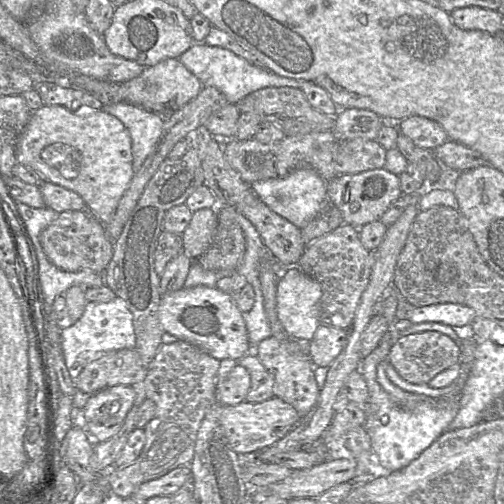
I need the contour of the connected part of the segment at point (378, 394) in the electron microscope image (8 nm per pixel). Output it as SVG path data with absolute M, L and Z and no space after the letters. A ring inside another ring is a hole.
M403 319L395 323L395 325L385 333L379 344L361 360L360 372L365 379L369 391L369 398L367 404L364 406L366 413L366 422L364 429L370 438L370 445L372 451L377 455L377 460L383 473L390 473L400 470L408 466L413 460L417 459L420 454L429 448L451 423L459 408L460 395L455 395L449 400L424 401L424 403L416 403L407 407L394 401L378 384L376 380L376 367L384 361L391 349L391 347L402 337L402 333L410 328L413 323L409 320Z

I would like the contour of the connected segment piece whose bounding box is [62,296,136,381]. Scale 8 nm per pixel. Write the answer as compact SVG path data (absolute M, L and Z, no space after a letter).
M117 296L108 303L88 302L82 316L71 326L62 329L62 349L72 381L90 362L116 350L135 349L135 346L132 313L126 302Z

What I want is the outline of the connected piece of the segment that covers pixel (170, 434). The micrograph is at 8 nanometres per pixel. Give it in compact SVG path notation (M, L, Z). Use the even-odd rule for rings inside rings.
M186 341L161 345L144 379L146 396L156 405L154 417L144 427L145 445L131 465L112 467L106 472L114 497L127 499L142 483L159 478L177 467L190 465L201 421L216 401L219 366L220 360Z

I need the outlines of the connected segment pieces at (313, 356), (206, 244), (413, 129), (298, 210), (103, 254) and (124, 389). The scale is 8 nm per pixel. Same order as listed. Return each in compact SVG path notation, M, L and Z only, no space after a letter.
M321 323L309 344L309 358L314 367L329 368L343 350L346 339L347 330Z
M203 208L193 212L192 218L181 234L183 252L193 261L211 246L218 225L217 210Z
M409 116L397 122L398 130L416 146L433 150L448 140L448 135L435 121L422 116Z
M303 167L284 178L253 182L251 190L269 209L301 229L324 209L327 199L326 182L315 170Z
M88 209L64 211L40 234L41 246L56 267L67 272L91 269L104 272L113 256L113 243L108 239L105 226Z
M120 384L92 394L82 409L73 405L72 426L83 428L94 442L103 442L122 427L133 407L135 391L131 385Z

